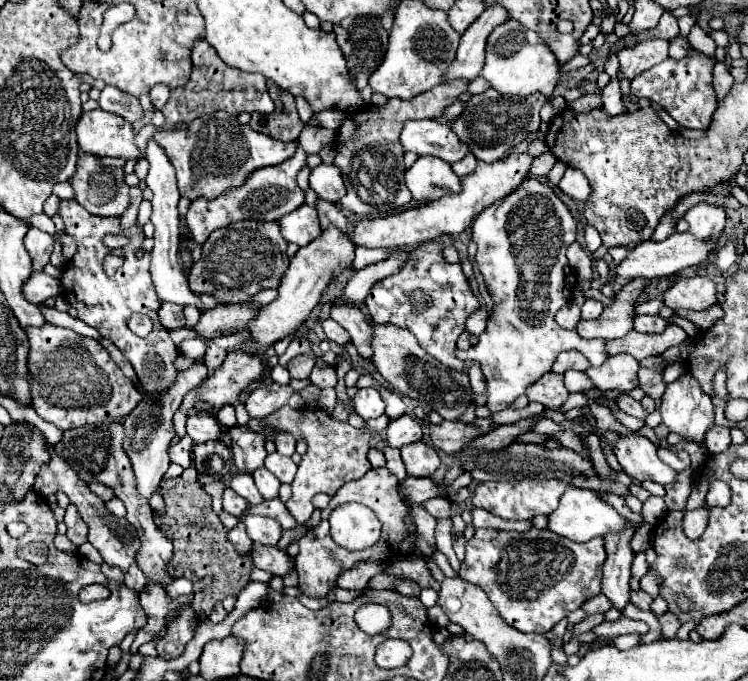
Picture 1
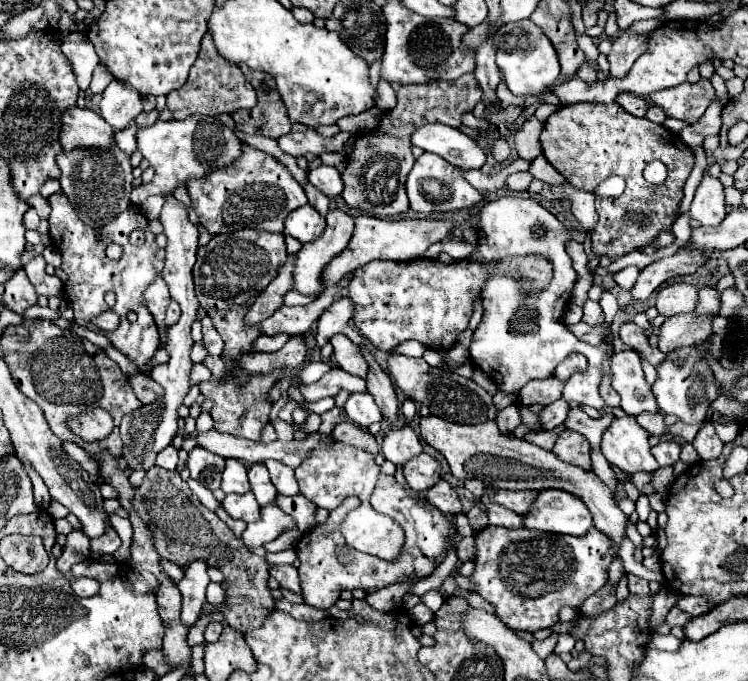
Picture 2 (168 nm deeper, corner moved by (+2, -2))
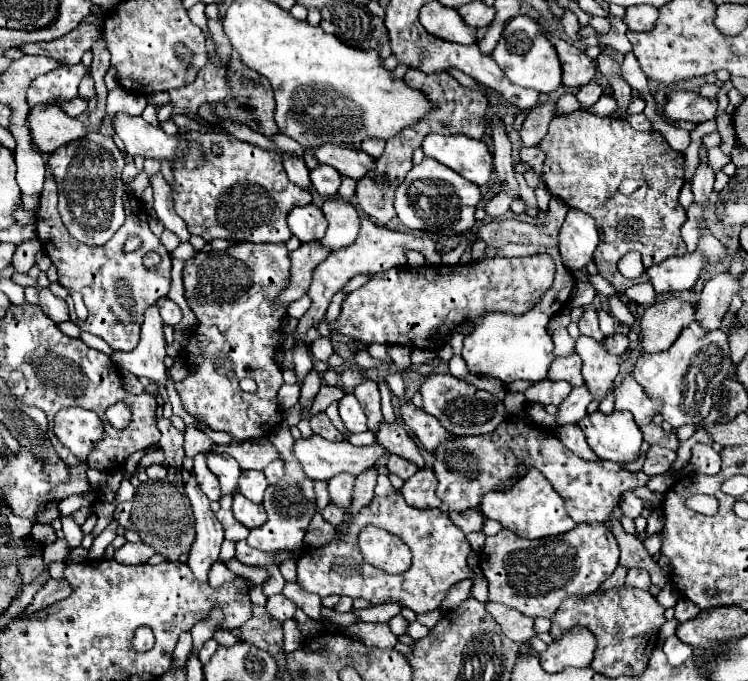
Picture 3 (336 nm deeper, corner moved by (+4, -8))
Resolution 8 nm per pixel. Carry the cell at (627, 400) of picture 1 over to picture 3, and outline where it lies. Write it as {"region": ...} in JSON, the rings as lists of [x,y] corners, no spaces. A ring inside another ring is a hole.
{"region":[[[584,335],[576,339],[574,349],[582,359],[582,375],[586,385],[590,387],[594,399],[602,401],[606,397],[606,391],[612,387],[614,377],[618,375],[618,357],[610,355],[602,343]]]}

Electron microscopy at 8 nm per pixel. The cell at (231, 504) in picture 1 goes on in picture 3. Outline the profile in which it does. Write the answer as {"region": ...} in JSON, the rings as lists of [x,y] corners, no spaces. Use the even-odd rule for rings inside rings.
{"region":[[[240,493],[234,495],[232,513],[234,513],[234,517],[236,517],[244,527],[248,527],[248,529],[260,527],[260,525],[264,525],[264,521],[266,521],[264,507],[248,501],[248,499],[246,499],[244,495],[240,495]]]}

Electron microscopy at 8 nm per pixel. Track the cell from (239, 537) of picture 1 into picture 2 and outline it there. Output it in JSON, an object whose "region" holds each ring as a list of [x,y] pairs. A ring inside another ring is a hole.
{"region":[[[222,507],[216,511],[216,515],[218,515],[218,517],[220,517],[220,519],[222,519],[222,521],[224,521],[232,531],[234,531],[234,535],[236,535],[236,537],[240,537],[240,535],[242,535],[242,531],[246,529],[246,523],[244,523],[244,521],[234,521],[234,519],[232,519],[232,517],[222,509]]]}

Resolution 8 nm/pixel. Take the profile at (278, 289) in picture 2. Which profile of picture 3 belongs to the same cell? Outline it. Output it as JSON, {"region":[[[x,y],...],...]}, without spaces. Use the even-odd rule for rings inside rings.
{"region":[[[320,241],[314,243],[302,243],[296,251],[290,253],[292,269],[290,269],[290,285],[286,291],[280,293],[282,303],[292,303],[300,299],[312,281],[312,269],[316,269],[330,253],[320,245]]]}

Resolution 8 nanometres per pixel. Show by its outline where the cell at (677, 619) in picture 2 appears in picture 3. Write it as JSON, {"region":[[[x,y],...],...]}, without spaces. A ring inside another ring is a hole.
{"region":[[[680,599],[674,609],[676,609],[676,619],[678,619],[680,623],[684,623],[684,621],[688,621],[688,619],[694,619],[694,617],[700,613],[700,609],[698,609],[692,601],[688,601],[688,599]]]}

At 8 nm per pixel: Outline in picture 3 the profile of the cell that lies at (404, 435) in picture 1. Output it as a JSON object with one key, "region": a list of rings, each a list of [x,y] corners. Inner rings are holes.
{"region":[[[390,455],[390,457],[388,457],[388,471],[406,481],[406,479],[410,479],[418,469],[416,469],[416,465],[412,465],[410,461],[406,461],[406,459],[398,457],[398,455]]]}

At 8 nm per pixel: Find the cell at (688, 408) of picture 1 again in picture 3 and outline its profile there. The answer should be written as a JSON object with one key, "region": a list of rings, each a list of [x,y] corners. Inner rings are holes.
{"region":[[[692,323],[674,345],[660,353],[642,353],[634,365],[634,379],[646,389],[650,397],[662,399],[662,417],[674,429],[686,423],[700,425],[702,419],[708,415],[712,407],[712,393],[716,383],[722,383],[732,369],[730,349],[728,349],[728,335],[720,329],[700,329],[700,325]]]}

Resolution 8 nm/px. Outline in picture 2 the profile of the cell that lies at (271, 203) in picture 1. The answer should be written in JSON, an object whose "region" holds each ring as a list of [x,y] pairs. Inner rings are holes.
{"region":[[[250,145],[244,147],[242,157],[234,161],[230,167],[212,171],[202,179],[192,179],[186,185],[186,189],[190,193],[192,207],[200,219],[200,225],[208,229],[210,235],[238,231],[244,227],[278,233],[284,229],[286,215],[308,203],[304,189],[298,185],[298,181],[290,175],[290,171],[284,165],[268,153],[258,151]]]}

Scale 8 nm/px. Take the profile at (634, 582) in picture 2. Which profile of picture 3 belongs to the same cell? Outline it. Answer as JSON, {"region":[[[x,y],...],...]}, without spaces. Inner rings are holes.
{"region":[[[630,569],[626,575],[626,585],[628,587],[638,587],[642,591],[650,589],[650,575],[644,569]]]}

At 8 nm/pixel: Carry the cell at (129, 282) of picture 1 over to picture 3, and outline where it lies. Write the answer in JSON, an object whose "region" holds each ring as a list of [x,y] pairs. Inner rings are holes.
{"region":[[[52,175],[46,177],[44,191],[40,193],[40,207],[36,211],[36,233],[38,239],[50,257],[52,265],[58,269],[58,283],[66,287],[70,293],[78,291],[84,297],[88,307],[88,319],[82,321],[74,313],[74,301],[68,295],[66,303],[70,309],[70,321],[80,327],[80,331],[92,333],[104,339],[116,351],[132,351],[140,341],[140,321],[144,321],[144,309],[154,305],[158,297],[166,297],[170,291],[170,253],[164,249],[160,239],[148,227],[148,215],[144,203],[134,195],[124,197],[126,207],[126,225],[102,247],[90,247],[78,243],[64,223],[60,221],[58,213],[58,187]],[[130,235],[138,235],[142,239],[142,247],[138,251],[126,253],[124,241]],[[156,251],[160,255],[160,263],[154,269],[144,267],[144,255]]]}

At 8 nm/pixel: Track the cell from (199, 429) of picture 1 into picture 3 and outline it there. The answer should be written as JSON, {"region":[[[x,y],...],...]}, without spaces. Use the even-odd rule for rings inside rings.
{"region":[[[312,435],[310,439],[298,439],[296,445],[294,445],[294,455],[298,457],[304,473],[310,477],[310,479],[320,479],[320,481],[326,481],[330,477],[334,477],[336,473],[354,473],[354,475],[360,475],[362,471],[366,471],[368,467],[376,465],[376,461],[386,453],[386,449],[378,443],[374,445],[368,445],[368,447],[354,447],[352,443],[348,441],[328,441],[328,439],[322,439],[322,437],[316,437]]]}

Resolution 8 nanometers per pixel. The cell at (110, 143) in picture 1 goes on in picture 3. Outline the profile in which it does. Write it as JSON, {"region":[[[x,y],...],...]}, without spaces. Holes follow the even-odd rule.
{"region":[[[36,105],[28,113],[30,137],[40,153],[54,153],[58,147],[76,141],[88,133],[80,119],[68,117],[56,105]]]}

